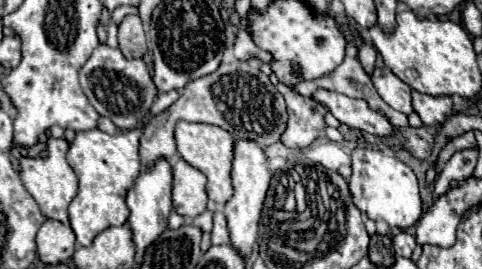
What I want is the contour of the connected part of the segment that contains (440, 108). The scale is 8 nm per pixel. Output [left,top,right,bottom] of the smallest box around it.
[412,90,452,126]

